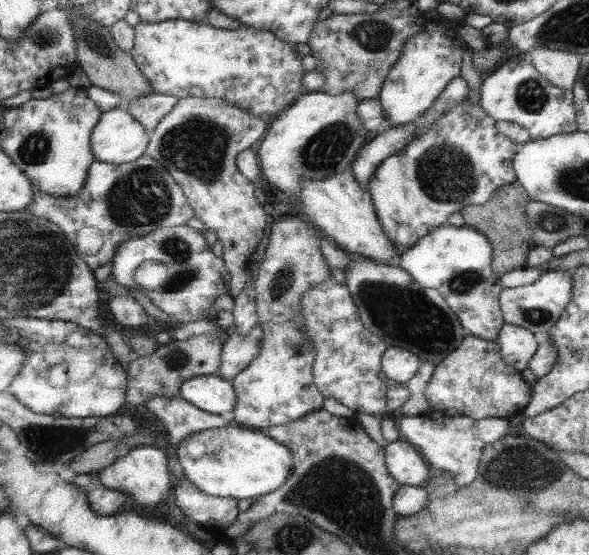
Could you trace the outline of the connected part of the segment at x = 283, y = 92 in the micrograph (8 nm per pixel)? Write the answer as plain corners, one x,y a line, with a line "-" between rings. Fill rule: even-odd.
165,20
165,22
139,22
133,26
135,40
129,56
137,64
137,70
143,74
147,84
153,88
153,94
173,96
177,102
183,98
211,98
223,100
229,106
249,112
255,118
265,122
279,116
287,110
299,96
305,94
303,90
303,72
301,58
295,46
277,40
271,32
259,32
257,28
213,28
205,22
189,22
189,20

